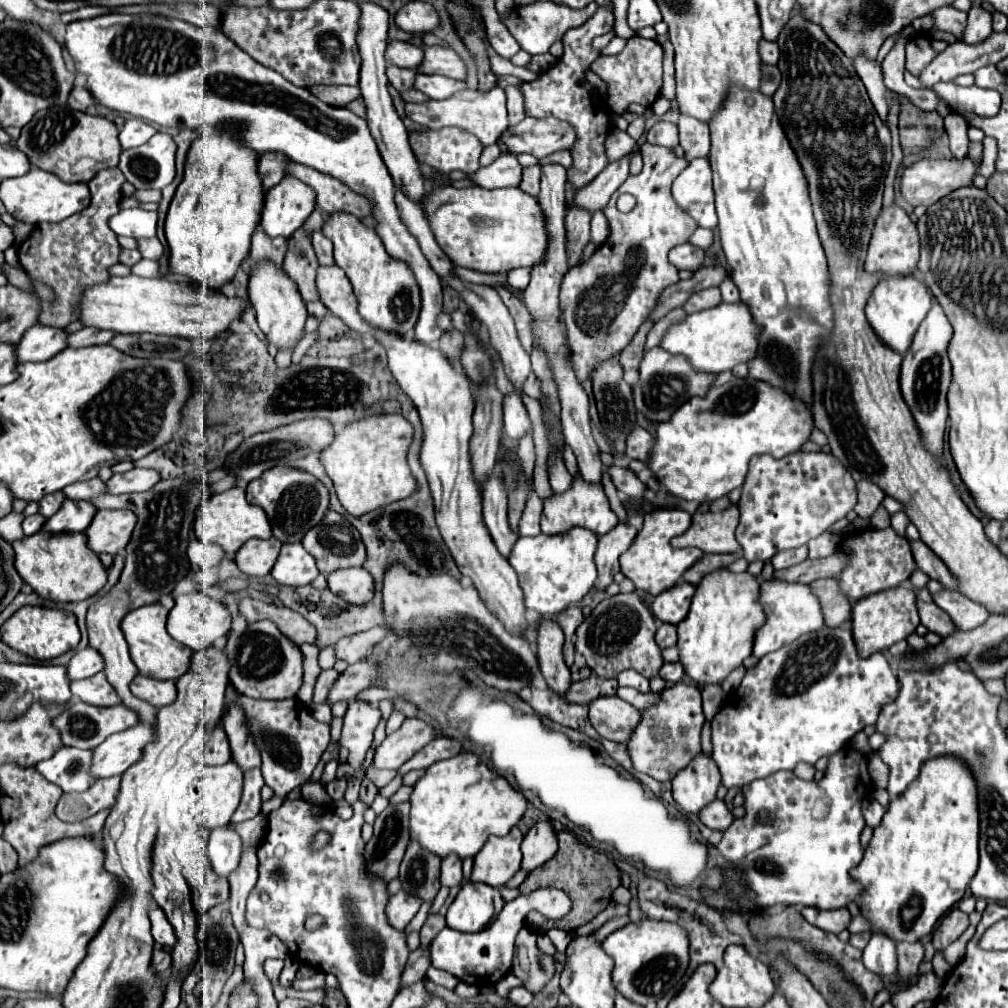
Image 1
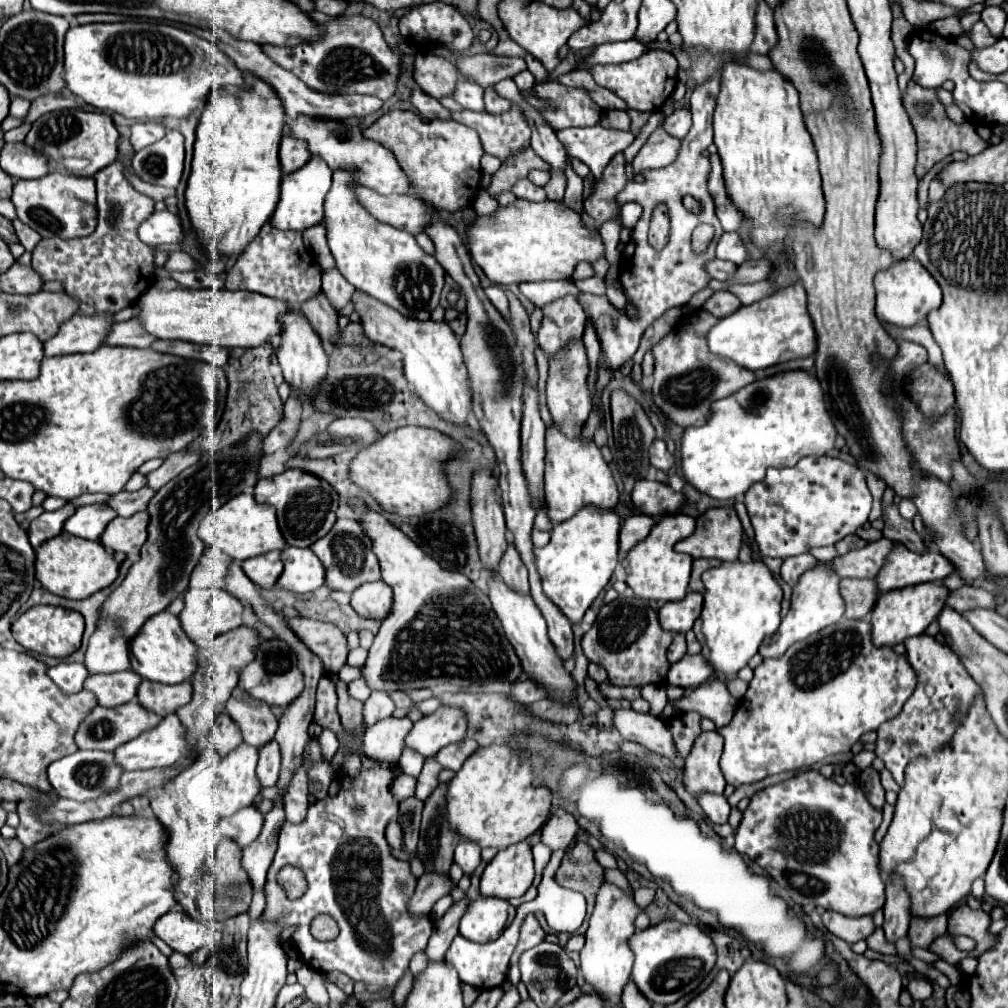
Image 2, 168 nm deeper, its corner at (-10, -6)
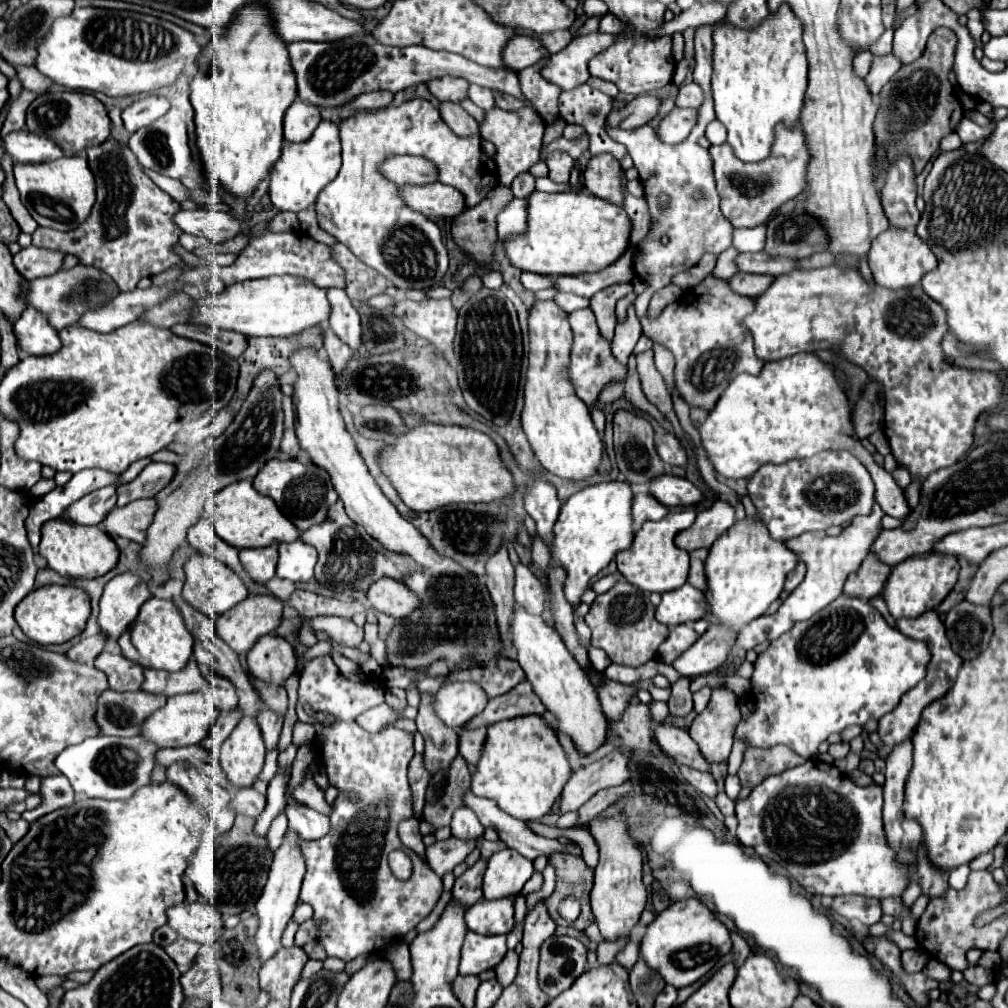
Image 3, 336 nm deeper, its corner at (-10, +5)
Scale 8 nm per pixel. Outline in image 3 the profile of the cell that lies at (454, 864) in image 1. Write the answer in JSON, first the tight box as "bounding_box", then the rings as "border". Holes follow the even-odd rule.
{"bounding_box":[450,806,484,840],"border":[[[466,806],[456,808],[456,812],[452,814],[450,828],[452,828],[452,836],[460,836],[462,840],[480,838],[484,834],[484,826],[476,818],[476,814]]]}

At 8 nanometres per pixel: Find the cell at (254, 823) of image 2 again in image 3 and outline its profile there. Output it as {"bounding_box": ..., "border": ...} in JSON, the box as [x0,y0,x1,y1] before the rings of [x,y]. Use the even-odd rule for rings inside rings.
{"bounding_box":[230,788,266,818],"border":[[[244,788],[232,798],[230,804],[236,810],[236,814],[244,814],[244,816],[254,816],[256,818],[266,808],[266,796],[256,792],[254,788]]]}

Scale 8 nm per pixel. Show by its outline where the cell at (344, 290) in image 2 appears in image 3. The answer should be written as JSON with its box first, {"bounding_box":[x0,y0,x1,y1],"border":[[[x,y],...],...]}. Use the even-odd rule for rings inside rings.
{"bounding_box":[328,288,360,352],"border":[[[338,288],[328,290],[328,300],[332,304],[332,314],[330,314],[330,330],[344,342],[348,344],[354,352],[360,348],[360,316],[356,308],[352,306],[348,294]]]}

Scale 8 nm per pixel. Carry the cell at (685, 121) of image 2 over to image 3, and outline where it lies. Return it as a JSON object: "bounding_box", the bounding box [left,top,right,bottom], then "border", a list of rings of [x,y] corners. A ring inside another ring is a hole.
{"bounding_box":[676,82,704,108],"border":[[[696,82],[684,84],[678,90],[676,106],[680,106],[680,108],[700,108],[702,102],[704,102],[704,92],[702,92],[702,88]]]}

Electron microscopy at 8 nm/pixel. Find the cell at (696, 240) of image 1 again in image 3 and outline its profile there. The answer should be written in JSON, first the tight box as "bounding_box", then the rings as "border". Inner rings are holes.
{"bounding_box":[734,224,766,252],"border":[[[766,224],[734,230],[734,246],[740,252],[760,252],[766,242]]]}

